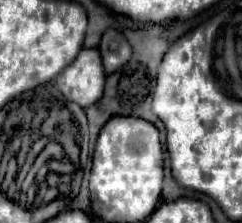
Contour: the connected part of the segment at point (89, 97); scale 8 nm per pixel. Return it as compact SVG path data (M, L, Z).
M83 49L79 53L79 57L57 77L55 87L65 95L67 101L75 101L83 109L97 103L103 97L103 87L105 87L105 69L103 69L99 51L97 49Z

